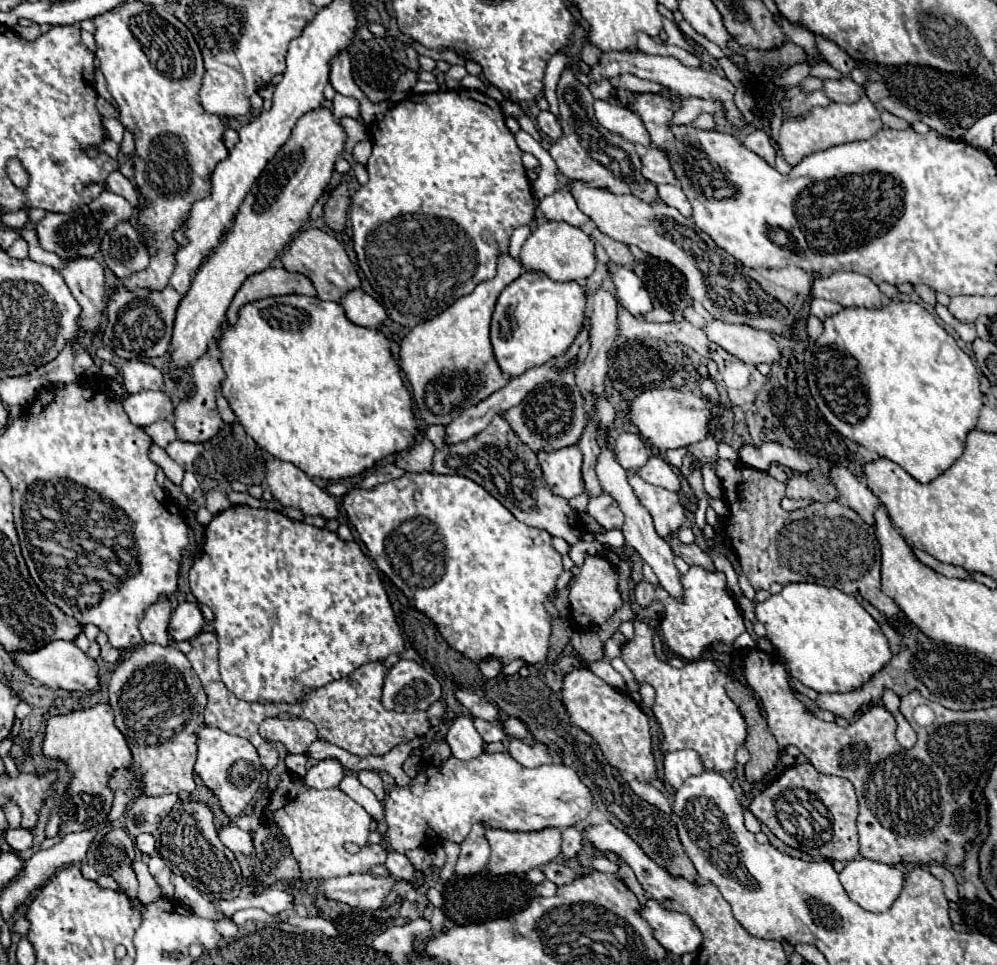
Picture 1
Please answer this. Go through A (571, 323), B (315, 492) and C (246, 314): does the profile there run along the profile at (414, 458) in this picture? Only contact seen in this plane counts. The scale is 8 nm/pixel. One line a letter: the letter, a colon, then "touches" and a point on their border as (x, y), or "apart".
A: apart
B: apart
C: touches (407, 449)

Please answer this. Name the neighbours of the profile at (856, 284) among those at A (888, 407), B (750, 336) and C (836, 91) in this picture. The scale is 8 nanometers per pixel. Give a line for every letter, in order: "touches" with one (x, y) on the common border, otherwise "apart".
A: touches (865, 307)
B: apart
C: apart

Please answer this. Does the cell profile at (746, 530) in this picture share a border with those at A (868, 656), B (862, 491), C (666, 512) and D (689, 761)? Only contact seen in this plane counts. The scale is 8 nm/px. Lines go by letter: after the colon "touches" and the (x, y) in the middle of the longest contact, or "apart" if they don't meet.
A: touches (822, 585)
B: touches (856, 512)
C: apart
D: apart

